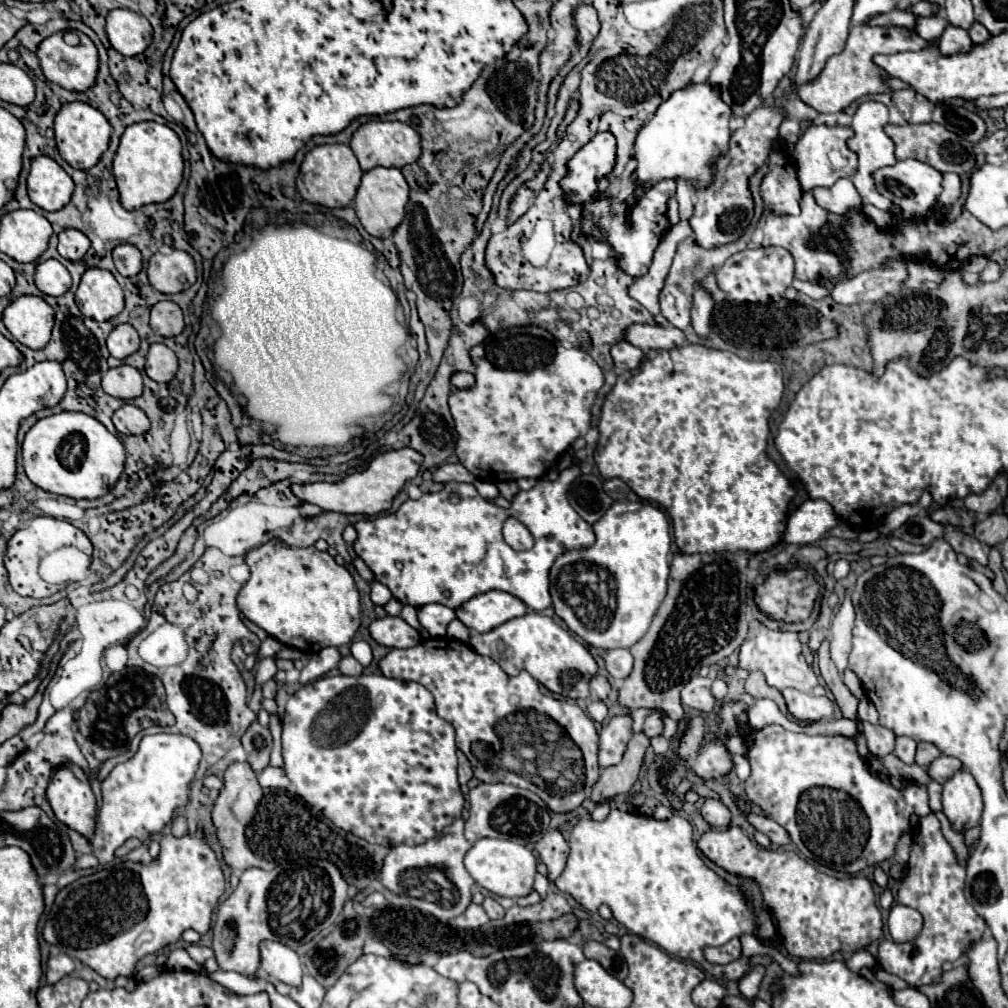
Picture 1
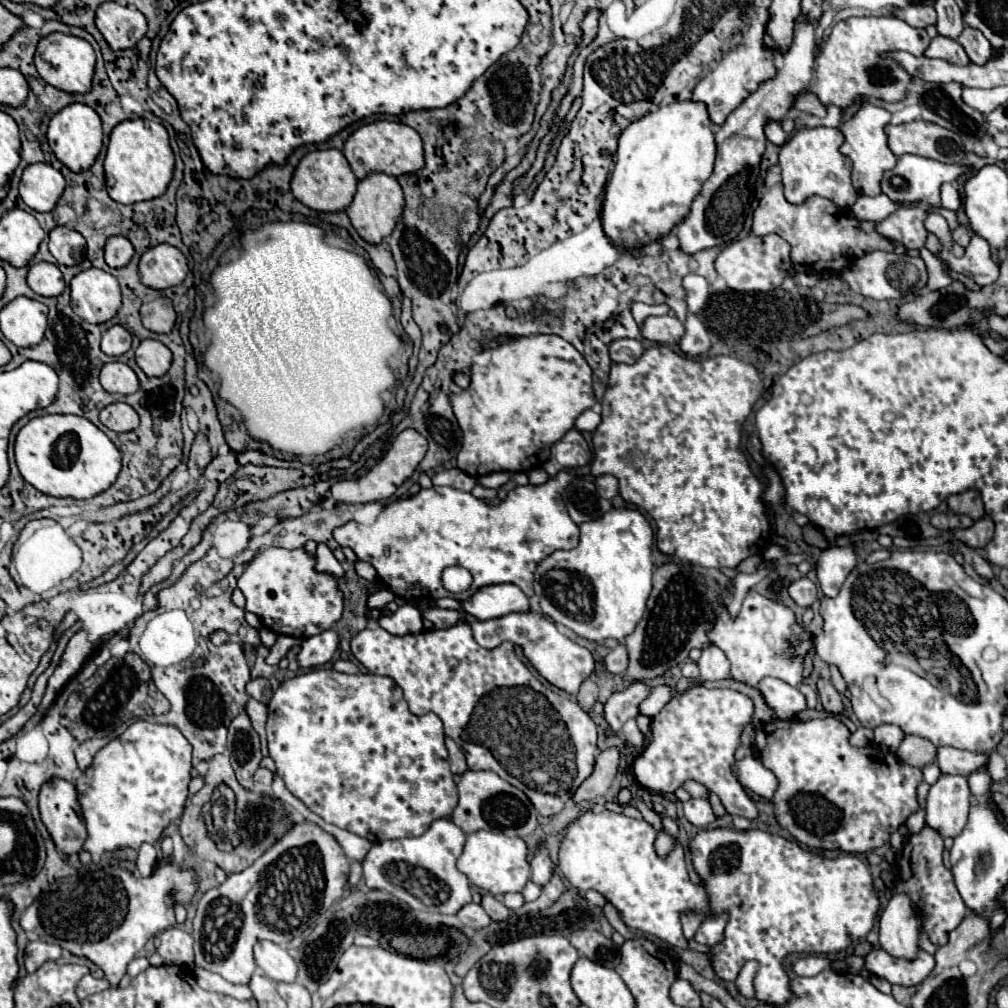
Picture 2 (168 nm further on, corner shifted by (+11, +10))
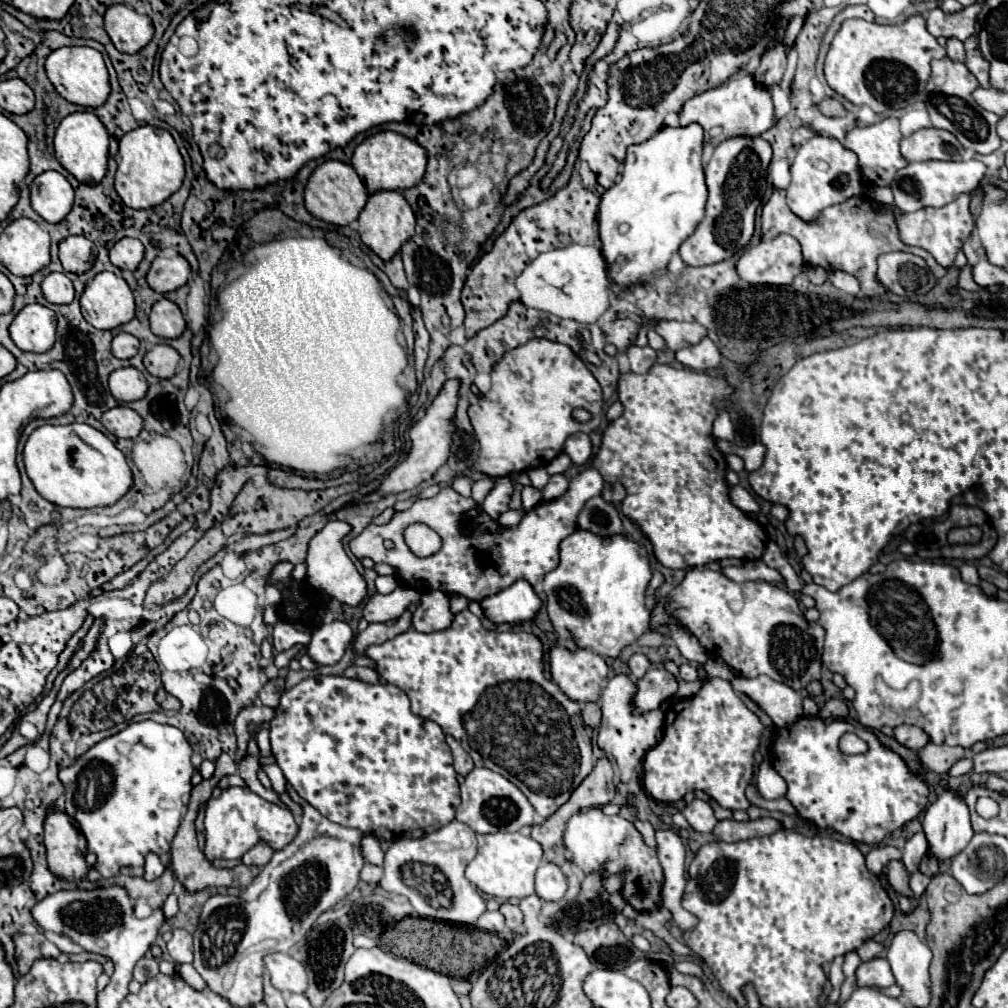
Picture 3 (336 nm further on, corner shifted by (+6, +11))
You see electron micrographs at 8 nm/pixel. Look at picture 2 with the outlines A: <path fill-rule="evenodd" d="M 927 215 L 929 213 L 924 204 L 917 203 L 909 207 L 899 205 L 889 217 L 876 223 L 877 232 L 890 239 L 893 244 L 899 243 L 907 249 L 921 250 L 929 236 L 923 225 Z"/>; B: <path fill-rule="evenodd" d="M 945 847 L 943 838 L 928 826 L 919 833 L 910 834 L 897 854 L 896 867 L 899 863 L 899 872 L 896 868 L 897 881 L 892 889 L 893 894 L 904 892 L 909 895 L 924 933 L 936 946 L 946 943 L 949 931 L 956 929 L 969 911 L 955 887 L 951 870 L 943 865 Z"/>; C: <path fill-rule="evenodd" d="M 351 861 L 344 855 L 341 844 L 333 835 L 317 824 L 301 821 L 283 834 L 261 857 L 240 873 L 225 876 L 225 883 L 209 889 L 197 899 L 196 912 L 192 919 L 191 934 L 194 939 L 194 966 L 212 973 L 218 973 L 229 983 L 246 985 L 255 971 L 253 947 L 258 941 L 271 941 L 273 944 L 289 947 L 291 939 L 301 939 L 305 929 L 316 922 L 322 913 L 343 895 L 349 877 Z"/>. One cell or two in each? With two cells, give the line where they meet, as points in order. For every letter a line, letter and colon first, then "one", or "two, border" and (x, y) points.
A: one
B: one
C: one

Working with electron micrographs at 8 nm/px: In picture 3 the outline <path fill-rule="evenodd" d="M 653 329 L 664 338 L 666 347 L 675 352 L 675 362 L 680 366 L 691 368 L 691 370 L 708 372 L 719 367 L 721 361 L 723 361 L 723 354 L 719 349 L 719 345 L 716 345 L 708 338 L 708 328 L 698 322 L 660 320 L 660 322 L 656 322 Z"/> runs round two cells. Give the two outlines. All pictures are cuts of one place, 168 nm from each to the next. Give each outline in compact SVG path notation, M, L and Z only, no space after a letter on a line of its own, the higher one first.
M660 320L653 329L664 338L666 347L676 353L677 350L698 344L707 335L708 328L698 322Z
M706 335L698 344L688 346L676 351L676 364L691 368L696 371L710 371L716 369L723 361L723 354L708 335Z

